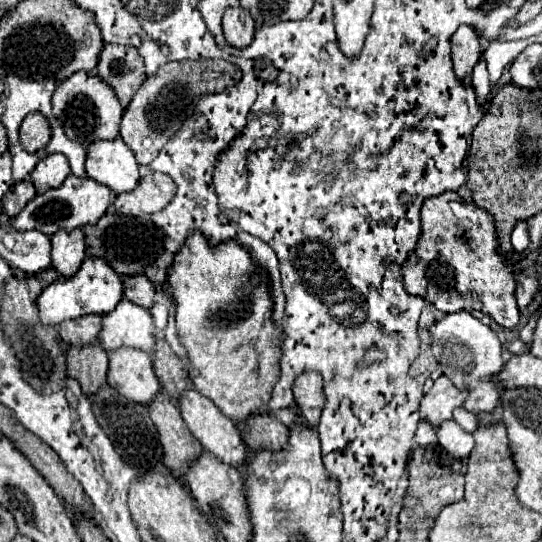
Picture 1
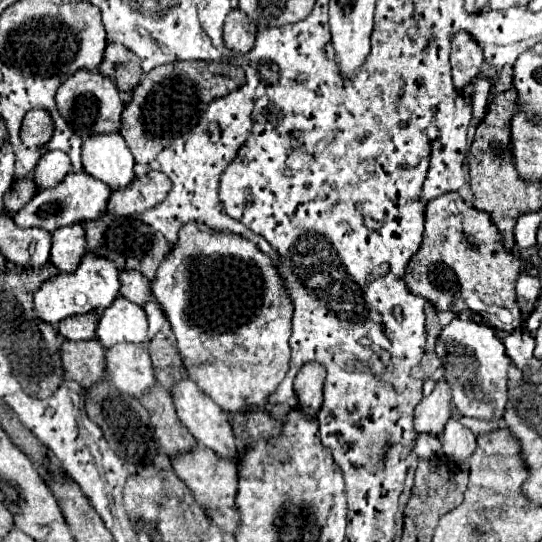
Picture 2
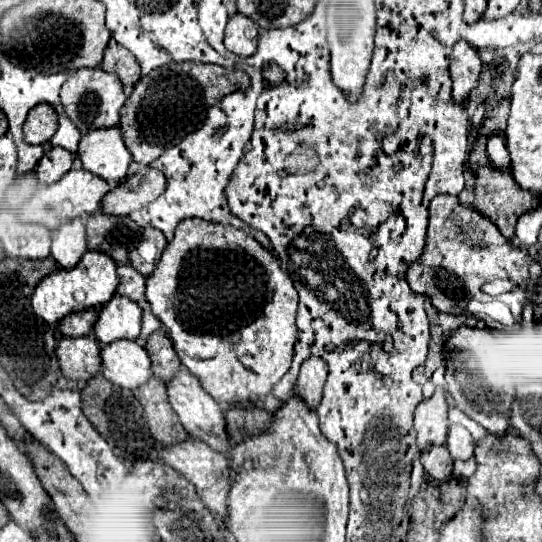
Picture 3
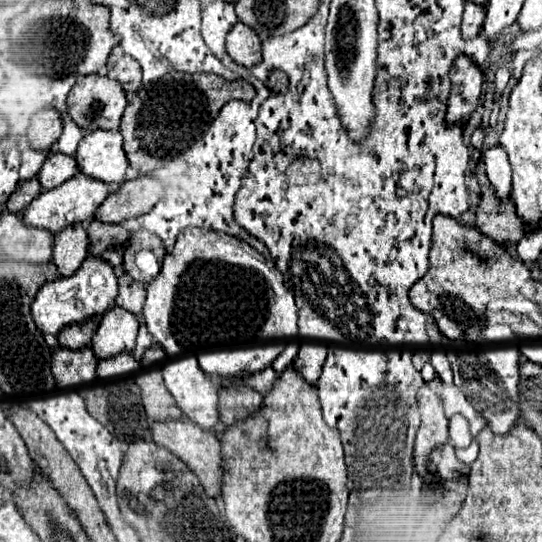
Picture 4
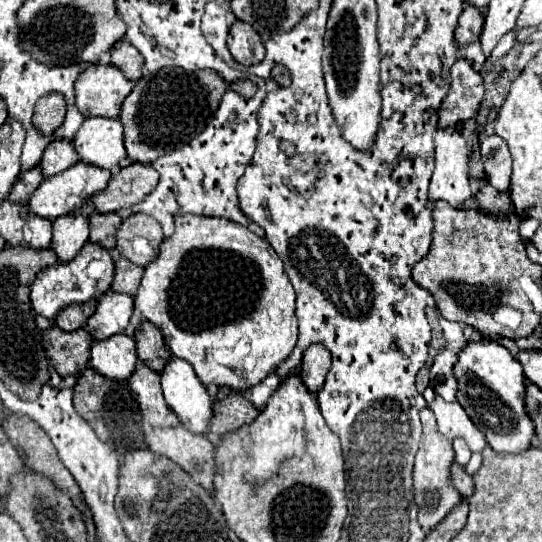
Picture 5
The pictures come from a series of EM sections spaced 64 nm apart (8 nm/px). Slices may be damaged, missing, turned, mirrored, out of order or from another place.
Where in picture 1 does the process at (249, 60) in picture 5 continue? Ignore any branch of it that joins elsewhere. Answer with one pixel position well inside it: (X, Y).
(239, 28)

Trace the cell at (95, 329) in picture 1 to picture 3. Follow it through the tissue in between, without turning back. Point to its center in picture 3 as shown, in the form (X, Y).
(76, 325)

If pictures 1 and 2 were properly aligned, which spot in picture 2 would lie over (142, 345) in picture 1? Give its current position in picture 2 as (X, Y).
(142, 345)

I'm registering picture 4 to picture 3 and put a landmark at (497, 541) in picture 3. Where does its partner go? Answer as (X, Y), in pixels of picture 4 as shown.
(496, 532)

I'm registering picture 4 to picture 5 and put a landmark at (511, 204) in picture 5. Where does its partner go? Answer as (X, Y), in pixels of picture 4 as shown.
(512, 223)

